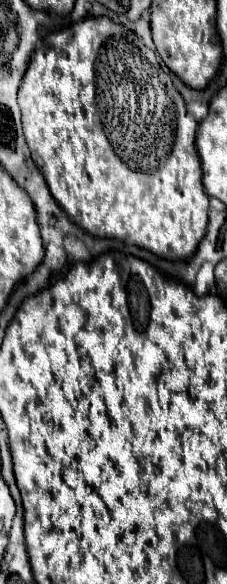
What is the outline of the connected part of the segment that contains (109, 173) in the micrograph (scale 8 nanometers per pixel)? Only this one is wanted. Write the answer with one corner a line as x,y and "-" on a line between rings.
102,16
102,18
84,18
70,28
52,32
44,38
46,49
39,48
32,54
24,80
18,90
18,104
22,110
22,128
26,144
32,152
32,160
36,162
38,170
48,182
48,188
54,196
54,200
60,204
60,208
72,218
80,228
84,228
88,234
98,238
114,238
122,240
126,244
136,244
140,248
146,248
154,252
156,256
162,256
166,260
188,260
200,242
204,238
206,222
208,222
208,194
202,186
202,170
200,162
194,150
194,136
198,122
194,116
186,110
186,104
180,96
180,92
174,88
170,76
162,70
162,64
158,60
158,54
144,46
144,42
130,32
126,26

